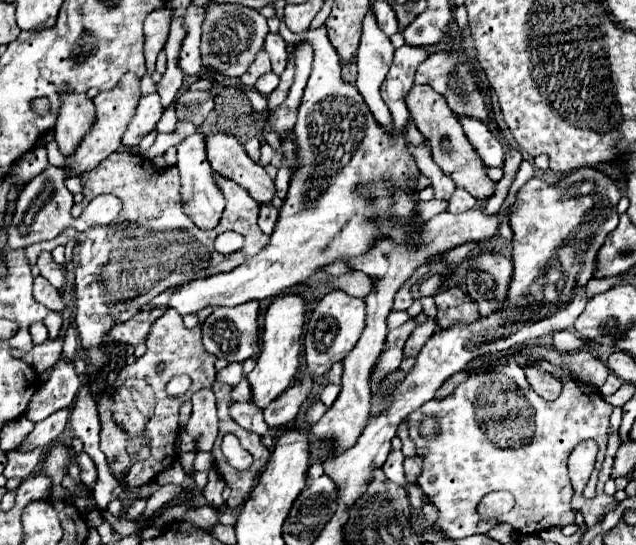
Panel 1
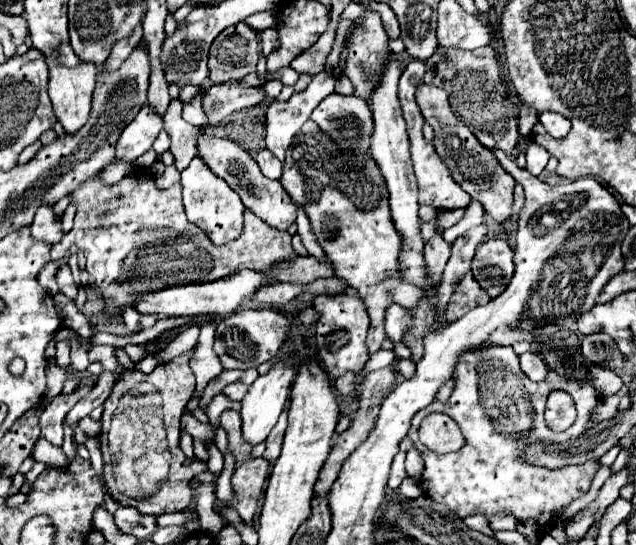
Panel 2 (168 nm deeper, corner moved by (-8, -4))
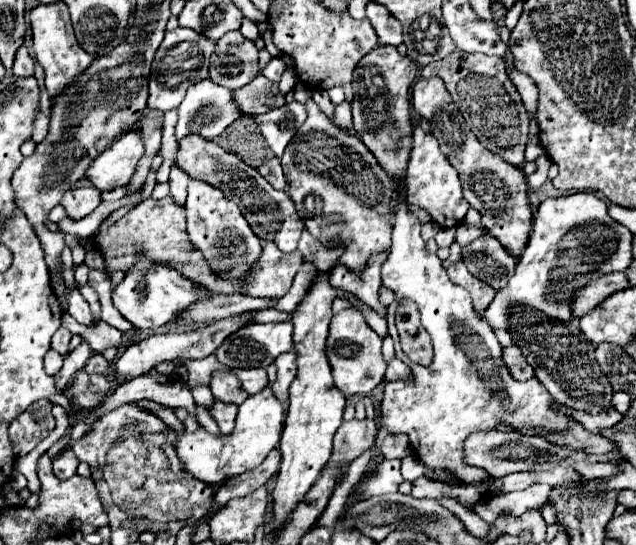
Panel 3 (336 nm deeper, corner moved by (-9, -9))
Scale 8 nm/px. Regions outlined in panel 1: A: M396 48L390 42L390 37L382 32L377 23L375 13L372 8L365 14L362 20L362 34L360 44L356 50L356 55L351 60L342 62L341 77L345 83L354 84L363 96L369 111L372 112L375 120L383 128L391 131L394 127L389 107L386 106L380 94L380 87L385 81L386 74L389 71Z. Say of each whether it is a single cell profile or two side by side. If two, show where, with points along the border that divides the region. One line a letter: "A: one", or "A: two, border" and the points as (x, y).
A: two, border (355, 55), (357, 68), (356, 84)

